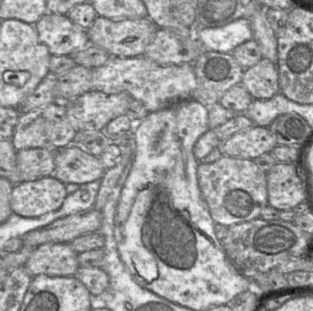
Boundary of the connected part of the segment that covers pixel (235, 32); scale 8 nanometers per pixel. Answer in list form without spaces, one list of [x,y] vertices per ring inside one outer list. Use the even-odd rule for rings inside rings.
[[[239,18],[227,25],[213,28],[190,28],[204,51],[232,53],[239,45],[253,39],[250,18]]]

